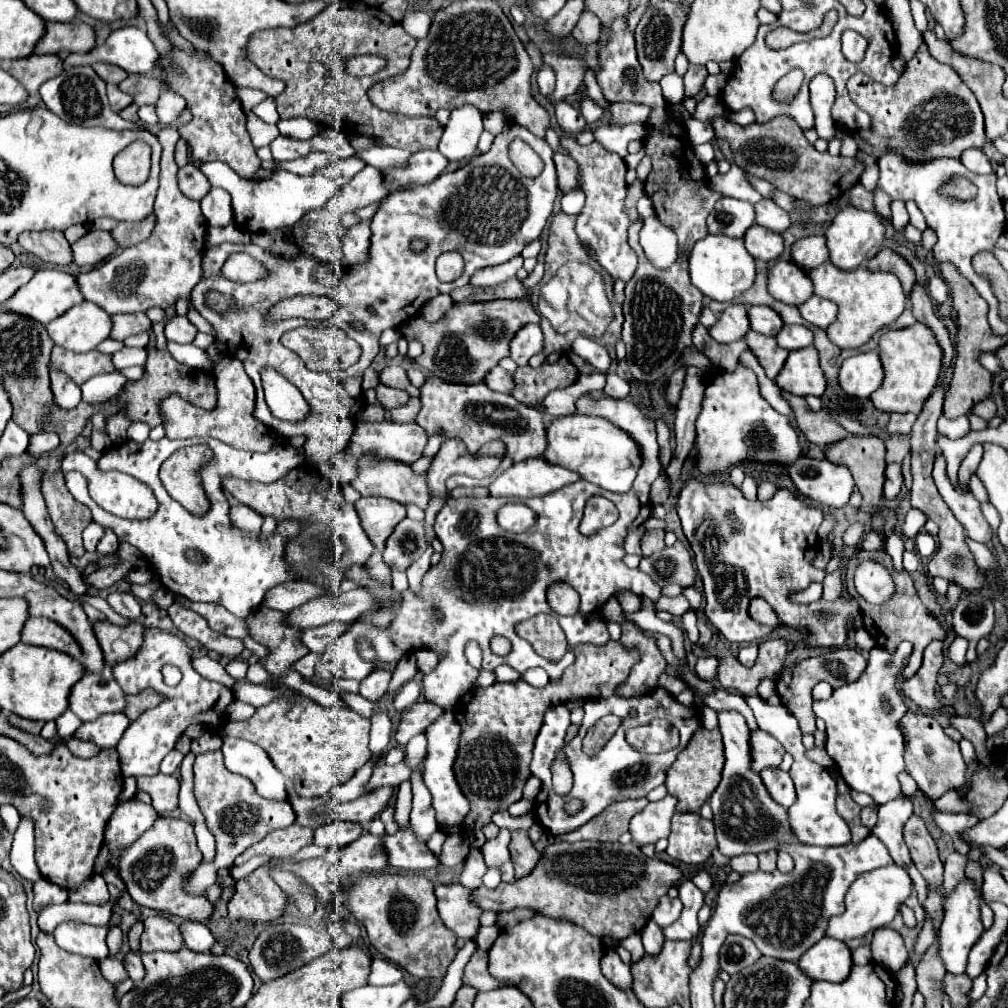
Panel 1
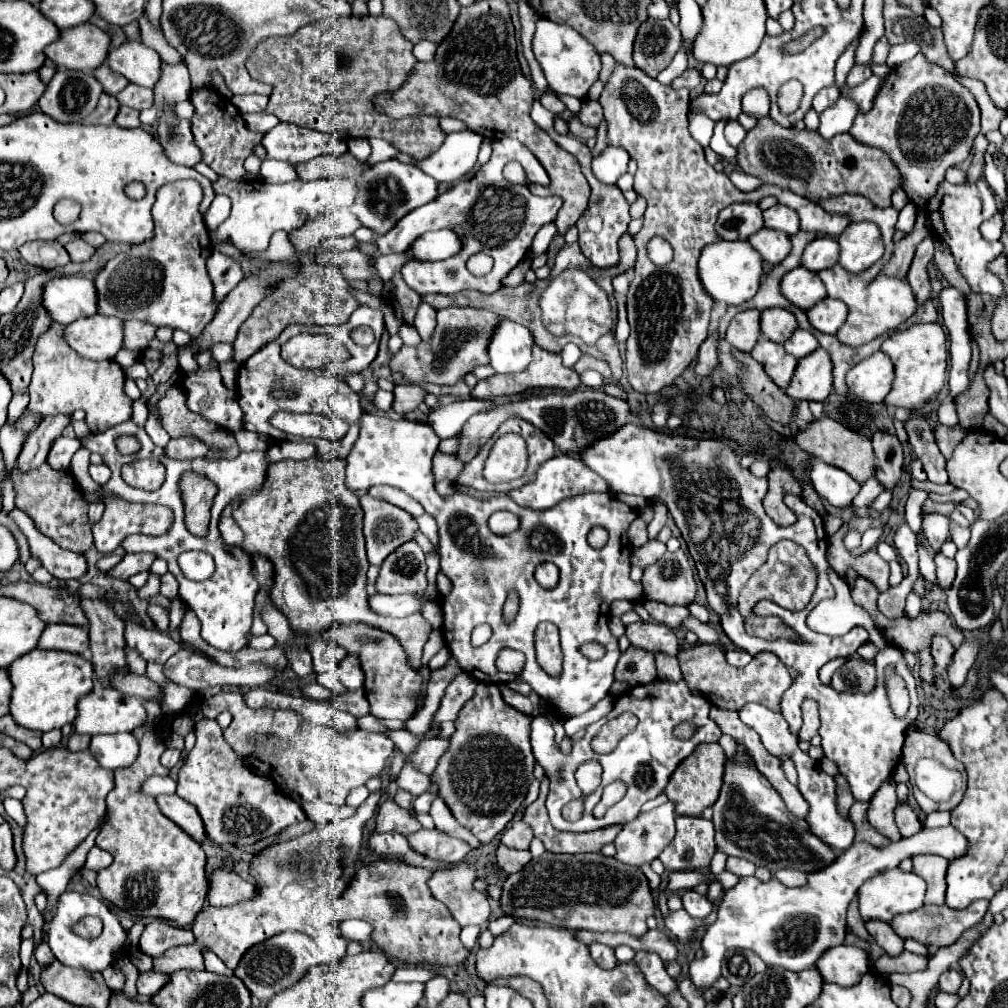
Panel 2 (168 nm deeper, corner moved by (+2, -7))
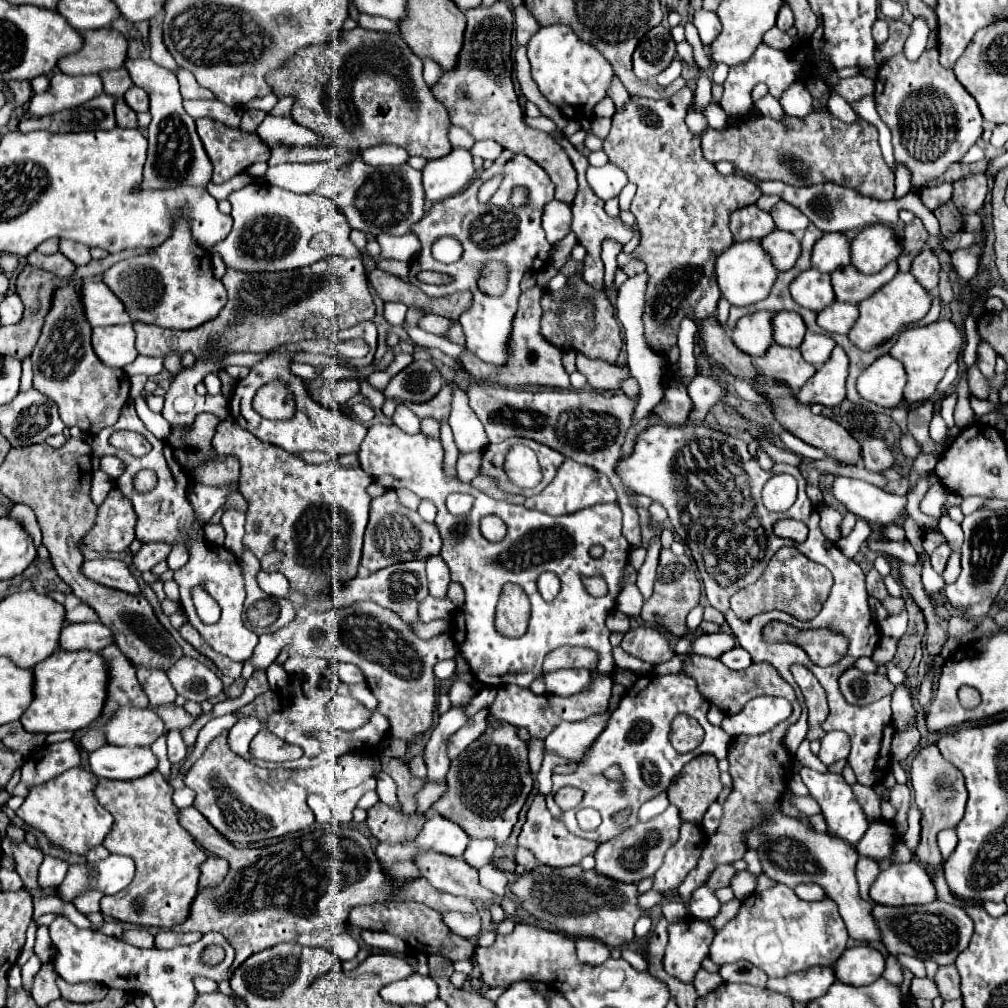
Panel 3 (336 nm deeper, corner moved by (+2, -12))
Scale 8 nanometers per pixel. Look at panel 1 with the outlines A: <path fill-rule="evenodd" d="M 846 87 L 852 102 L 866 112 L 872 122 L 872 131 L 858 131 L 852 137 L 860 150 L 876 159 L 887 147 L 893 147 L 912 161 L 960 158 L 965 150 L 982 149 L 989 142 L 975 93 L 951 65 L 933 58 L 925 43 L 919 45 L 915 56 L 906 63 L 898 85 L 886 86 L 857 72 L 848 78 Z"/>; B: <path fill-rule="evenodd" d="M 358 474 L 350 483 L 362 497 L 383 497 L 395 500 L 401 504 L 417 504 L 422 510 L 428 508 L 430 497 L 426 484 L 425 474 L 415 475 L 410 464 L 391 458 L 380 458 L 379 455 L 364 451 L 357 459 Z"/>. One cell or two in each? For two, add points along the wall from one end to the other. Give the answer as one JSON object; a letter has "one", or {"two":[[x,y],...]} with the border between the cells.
{"A":"one","B":"one"}

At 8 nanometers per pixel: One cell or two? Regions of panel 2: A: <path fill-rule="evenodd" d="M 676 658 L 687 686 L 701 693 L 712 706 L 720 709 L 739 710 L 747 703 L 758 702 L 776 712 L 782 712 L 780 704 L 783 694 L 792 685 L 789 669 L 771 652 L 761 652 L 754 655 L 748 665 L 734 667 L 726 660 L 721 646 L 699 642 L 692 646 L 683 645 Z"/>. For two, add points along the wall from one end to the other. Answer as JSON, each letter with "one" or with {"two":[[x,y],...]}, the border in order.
{"A":"one"}

